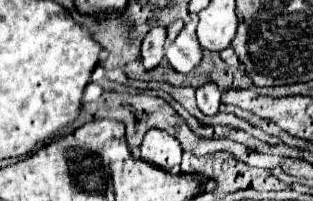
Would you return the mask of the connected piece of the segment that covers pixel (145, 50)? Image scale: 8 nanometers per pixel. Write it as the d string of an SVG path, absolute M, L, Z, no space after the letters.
M153 27L147 33L147 37L143 39L141 63L147 71L155 69L163 61L163 57L165 57L165 37L167 37L165 27Z

